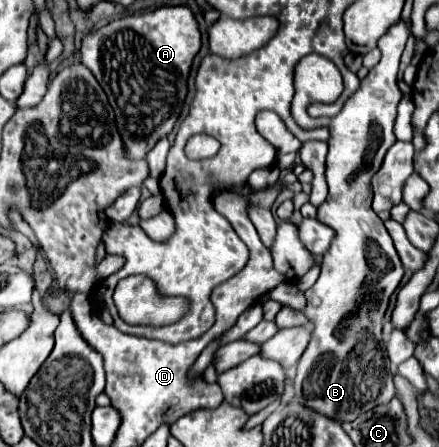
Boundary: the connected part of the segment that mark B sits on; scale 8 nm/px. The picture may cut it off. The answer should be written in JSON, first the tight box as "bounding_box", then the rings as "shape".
{"bounding_box":[292,21,410,423],"shape":[[[398,21],[380,41],[378,49],[382,53],[380,63],[366,75],[362,81],[360,89],[344,103],[342,111],[336,117],[310,117],[308,106],[313,102],[329,104],[335,102],[344,90],[342,75],[338,67],[322,57],[322,55],[306,55],[300,59],[296,65],[294,73],[294,87],[296,95],[292,101],[292,117],[296,123],[305,129],[315,129],[318,127],[328,127],[330,129],[330,139],[328,139],[328,157],[326,157],[326,179],[330,193],[326,201],[318,207],[318,219],[326,225],[330,225],[336,231],[336,239],[332,241],[330,249],[322,257],[322,267],[320,267],[320,277],[318,281],[304,293],[308,299],[308,305],[304,309],[306,317],[314,323],[312,331],[312,341],[304,355],[298,361],[296,377],[294,377],[294,399],[300,401],[300,405],[324,413],[324,417],[334,419],[338,423],[344,421],[354,421],[360,413],[366,413],[368,409],[388,403],[394,397],[394,375],[390,371],[390,361],[384,351],[382,343],[382,323],[384,323],[384,313],[388,309],[390,295],[398,287],[404,267],[400,263],[400,257],[394,249],[394,243],[380,221],[380,217],[372,211],[372,189],[370,189],[370,179],[374,173],[380,169],[384,153],[390,149],[390,145],[396,141],[392,127],[396,119],[396,107],[400,103],[402,91],[398,89],[398,65],[400,65],[400,55],[404,51],[406,39],[410,35],[410,27],[404,21]]]}

